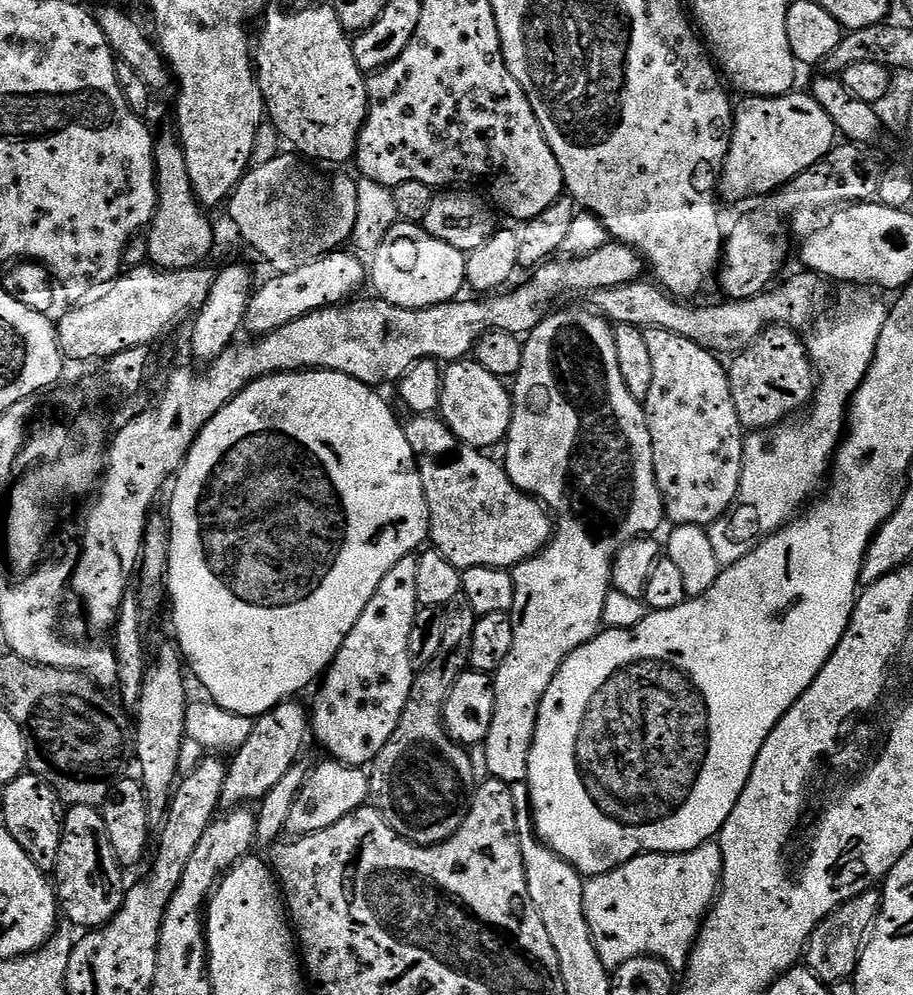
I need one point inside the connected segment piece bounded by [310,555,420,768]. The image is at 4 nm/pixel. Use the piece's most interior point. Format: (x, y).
(365, 689)

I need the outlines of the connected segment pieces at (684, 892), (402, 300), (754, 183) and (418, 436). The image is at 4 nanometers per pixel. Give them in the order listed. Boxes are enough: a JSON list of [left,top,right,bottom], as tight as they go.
[[584,842,724,970],[370,222,466,308],[718,95,838,200],[403,415,554,570]]

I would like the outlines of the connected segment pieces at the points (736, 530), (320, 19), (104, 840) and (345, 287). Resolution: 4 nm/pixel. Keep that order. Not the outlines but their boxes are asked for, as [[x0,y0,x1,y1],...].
[[707,286,889,566],[254,2,368,163],[54,805,126,930],[243,250,366,338]]

